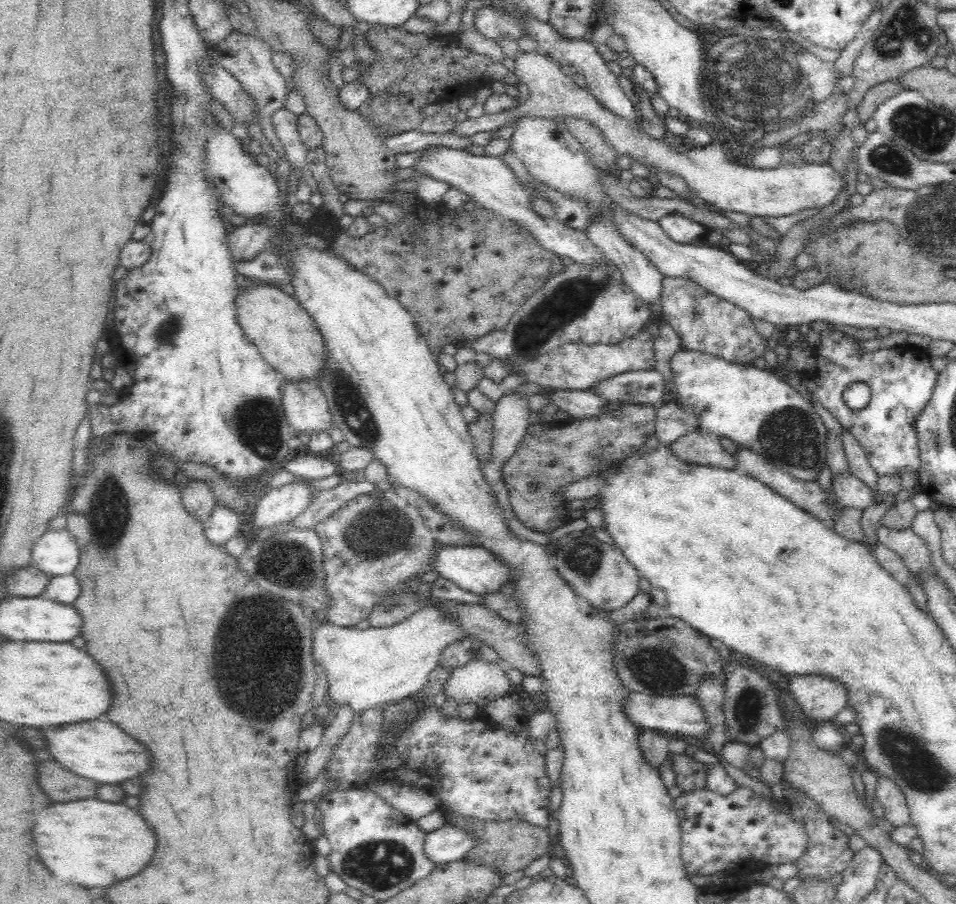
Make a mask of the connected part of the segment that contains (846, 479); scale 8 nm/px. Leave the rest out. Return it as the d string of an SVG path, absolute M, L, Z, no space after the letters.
M831 474L831 486L840 507L852 506L861 511L877 500L875 490L852 474Z

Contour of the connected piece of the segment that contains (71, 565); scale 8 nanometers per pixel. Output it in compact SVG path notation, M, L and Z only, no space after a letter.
M67 528L38 535L30 550L31 564L49 576L72 574L80 558L76 539Z

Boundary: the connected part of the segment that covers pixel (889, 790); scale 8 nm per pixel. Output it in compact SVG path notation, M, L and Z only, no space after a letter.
M877 778L877 800L884 808L884 821L887 826L900 828L910 825L910 811L902 791L888 778Z

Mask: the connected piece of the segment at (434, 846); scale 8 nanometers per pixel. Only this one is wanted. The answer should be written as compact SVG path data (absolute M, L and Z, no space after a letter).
M444 826L426 833L422 844L424 854L436 864L468 859L472 847L476 846L474 836L456 826Z

